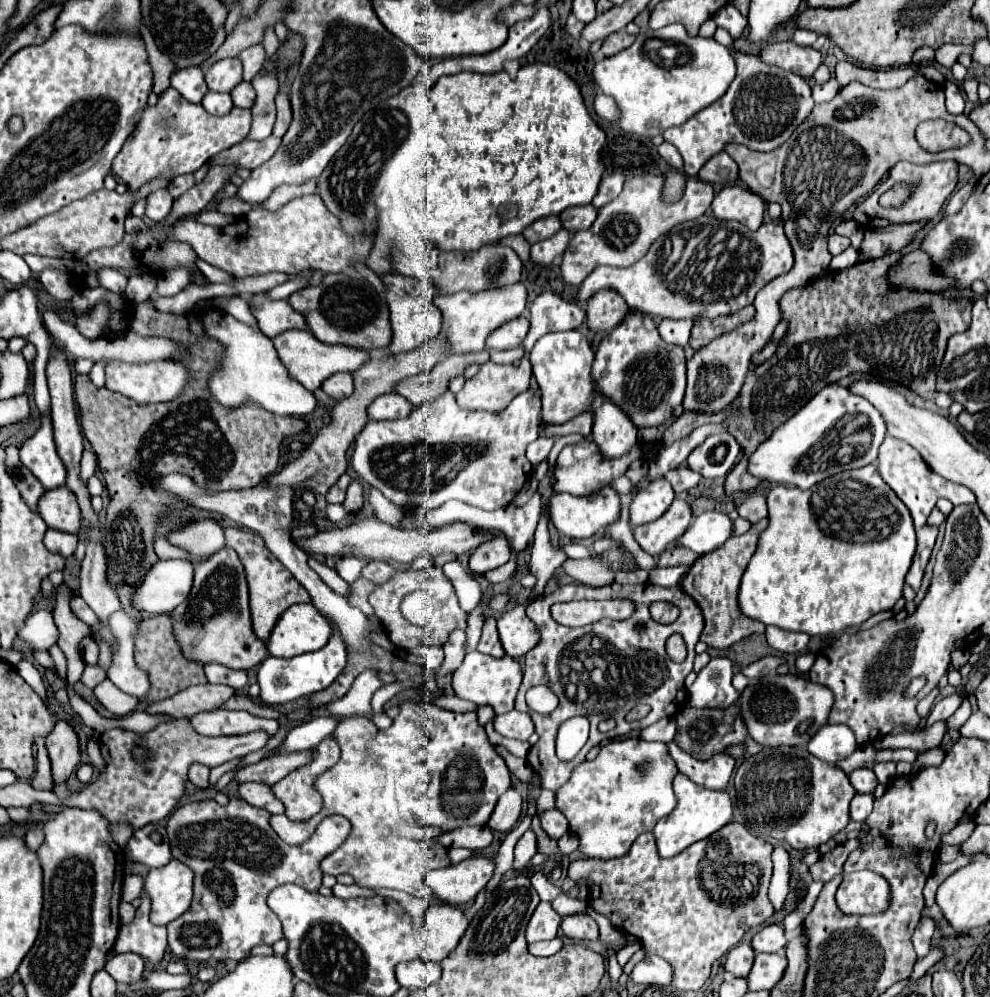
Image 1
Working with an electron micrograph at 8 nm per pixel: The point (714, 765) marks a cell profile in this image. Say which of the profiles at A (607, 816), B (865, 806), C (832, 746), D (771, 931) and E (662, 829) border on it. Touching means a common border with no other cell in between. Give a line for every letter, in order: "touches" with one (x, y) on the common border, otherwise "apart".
A: touches (672, 757)
B: apart
C: apart
D: apart
E: touches (700, 783)

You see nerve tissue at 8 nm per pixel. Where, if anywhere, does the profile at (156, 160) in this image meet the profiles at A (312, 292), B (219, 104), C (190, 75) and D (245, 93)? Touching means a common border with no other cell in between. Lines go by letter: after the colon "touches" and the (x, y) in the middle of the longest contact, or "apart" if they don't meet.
A: apart
B: touches (214, 114)
C: touches (184, 97)
D: touches (242, 107)

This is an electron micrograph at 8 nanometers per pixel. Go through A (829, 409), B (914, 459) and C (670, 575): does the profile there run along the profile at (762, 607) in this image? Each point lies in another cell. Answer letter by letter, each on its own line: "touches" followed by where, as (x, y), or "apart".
A: touches (823, 479)
B: touches (896, 495)
C: apart

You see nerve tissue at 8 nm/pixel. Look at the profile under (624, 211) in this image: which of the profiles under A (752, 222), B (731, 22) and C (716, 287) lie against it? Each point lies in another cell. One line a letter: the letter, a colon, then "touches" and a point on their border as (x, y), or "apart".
A: touches (713, 198)
B: apart
C: touches (644, 254)

